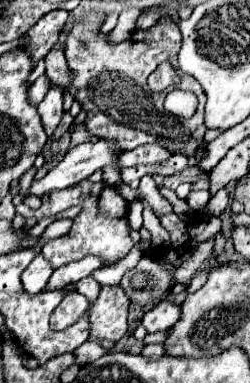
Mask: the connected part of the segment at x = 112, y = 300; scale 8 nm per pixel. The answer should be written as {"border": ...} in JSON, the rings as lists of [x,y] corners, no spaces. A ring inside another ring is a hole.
{"border":[[[103,287],[91,307],[91,335],[117,343],[127,331],[129,297],[117,287]]]}

